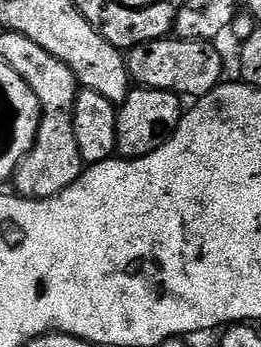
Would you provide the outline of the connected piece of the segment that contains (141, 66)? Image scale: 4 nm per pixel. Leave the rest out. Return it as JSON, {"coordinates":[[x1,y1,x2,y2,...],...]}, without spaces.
{"coordinates":[[166,38,128,49,129,79,134,85,173,92,182,98,200,98,222,83,225,60,216,43,208,40]]}

